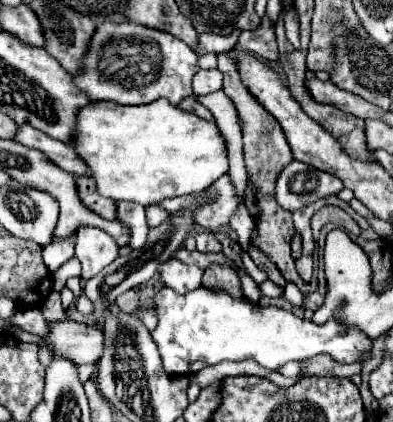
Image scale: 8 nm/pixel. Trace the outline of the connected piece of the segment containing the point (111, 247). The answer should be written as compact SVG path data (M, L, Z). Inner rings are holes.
M81 228L77 234L77 246L75 246L75 256L79 258L83 270L81 278L89 280L97 276L105 266L109 266L117 256L119 248L113 242L109 234L97 228Z

